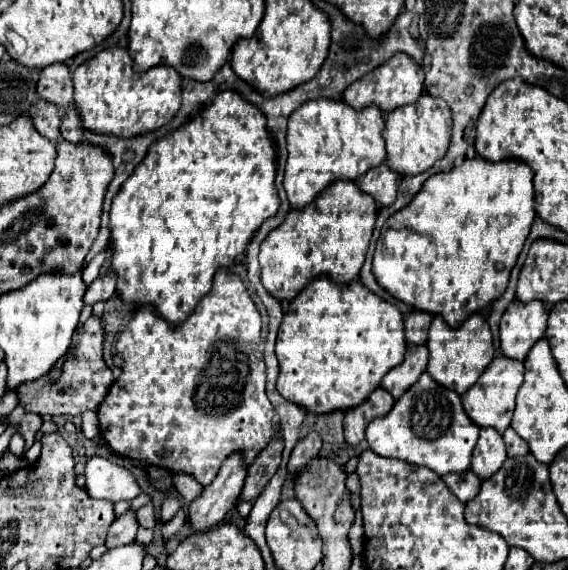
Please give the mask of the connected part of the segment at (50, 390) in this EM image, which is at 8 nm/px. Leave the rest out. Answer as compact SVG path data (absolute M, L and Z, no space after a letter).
M89 317L87 323L77 329L75 333L75 351L65 361L63 373L57 383L49 385L47 377L41 377L39 381L33 381L31 385L23 385L23 389L17 389L19 401L25 407L25 411L37 413L37 415L83 415L85 411L97 411L103 397L107 395L107 389L113 383L113 373L103 361L103 327L99 317Z

